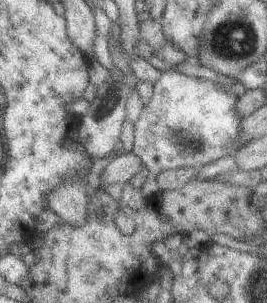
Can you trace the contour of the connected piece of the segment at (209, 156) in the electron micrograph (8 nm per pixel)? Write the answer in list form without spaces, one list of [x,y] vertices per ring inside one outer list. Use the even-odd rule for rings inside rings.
[[[166,70],[161,72],[156,82],[152,84],[152,93],[150,94],[150,99],[143,104],[142,109],[137,116],[136,120],[133,123],[133,137],[132,137],[132,152],[138,159],[142,162],[142,165],[146,167],[146,179],[144,181],[144,185],[142,185],[142,191],[144,197],[150,197],[152,193],[156,193],[158,187],[156,187],[156,183],[154,183],[154,177],[158,174],[159,171],[163,169],[176,169],[183,168],[188,166],[203,166],[204,164],[210,163],[219,157],[224,157],[224,155],[233,155],[233,153],[242,145],[240,141],[237,139],[237,131],[239,128],[239,123],[241,117],[236,115],[234,107],[234,102],[237,100],[235,95],[226,93],[217,87],[216,83],[211,82],[209,80],[205,80],[204,78],[195,78],[188,77],[184,74],[179,74],[173,72],[172,70]]]

